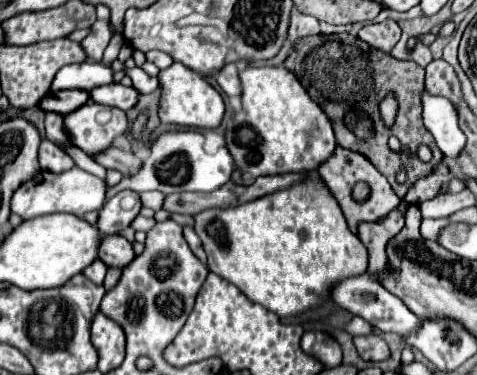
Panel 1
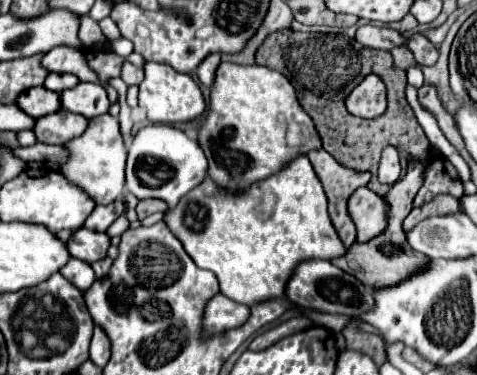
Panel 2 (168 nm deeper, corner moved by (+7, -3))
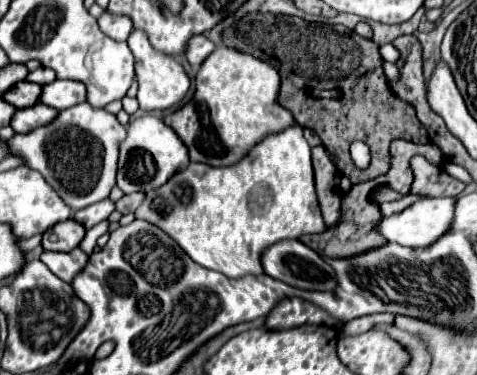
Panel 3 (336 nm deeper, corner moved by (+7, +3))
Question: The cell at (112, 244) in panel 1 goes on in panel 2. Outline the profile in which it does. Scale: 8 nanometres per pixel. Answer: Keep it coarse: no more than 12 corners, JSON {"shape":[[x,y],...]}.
{"shape":[[77,229],[67,241],[69,253],[81,261],[105,259],[107,233]]}

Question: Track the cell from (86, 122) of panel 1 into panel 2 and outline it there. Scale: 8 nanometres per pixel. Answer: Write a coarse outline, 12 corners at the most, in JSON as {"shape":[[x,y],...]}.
{"shape":[[71,111],[37,119],[41,143],[65,145],[83,135],[89,119]]}

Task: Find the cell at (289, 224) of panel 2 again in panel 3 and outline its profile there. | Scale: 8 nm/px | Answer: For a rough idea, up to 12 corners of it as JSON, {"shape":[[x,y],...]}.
{"shape":[[299,125],[229,167],[189,163],[135,219],[201,267],[325,229]]}

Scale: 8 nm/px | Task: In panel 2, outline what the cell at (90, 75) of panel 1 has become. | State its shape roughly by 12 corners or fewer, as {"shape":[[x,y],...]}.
{"shape":[[49,73],[49,91],[75,87],[79,77],[71,73]]}

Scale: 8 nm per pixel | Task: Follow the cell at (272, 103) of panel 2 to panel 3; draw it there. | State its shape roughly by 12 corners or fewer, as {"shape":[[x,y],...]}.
{"shape":[[221,45],[163,117],[191,161],[233,165],[295,123],[269,63]]}

